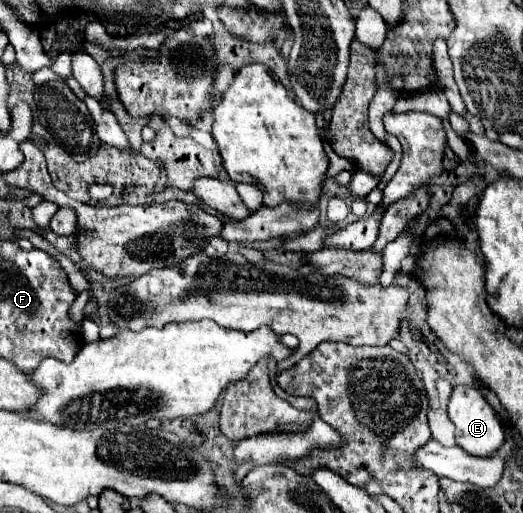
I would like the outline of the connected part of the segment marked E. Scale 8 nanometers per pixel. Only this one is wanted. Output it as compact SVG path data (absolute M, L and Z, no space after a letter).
M466 385L454 387L452 395L450 395L450 401L448 401L448 415L450 415L452 423L456 425L456 443L464 451L468 451L470 455L488 457L498 447L502 447L502 443L506 439L502 421L498 419L496 411L490 407L486 397L476 387L466 387Z

